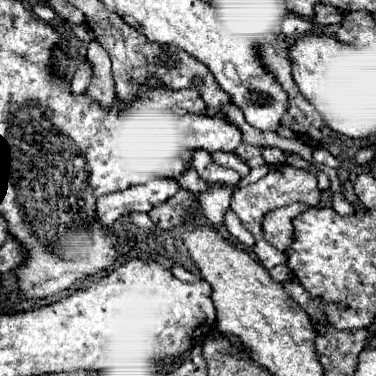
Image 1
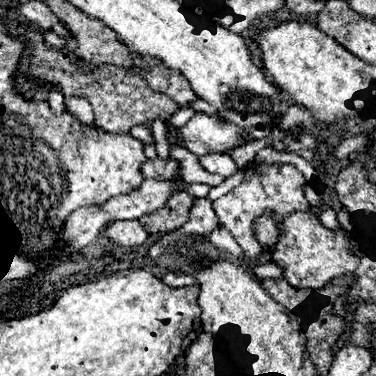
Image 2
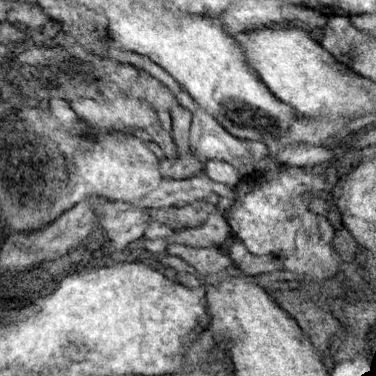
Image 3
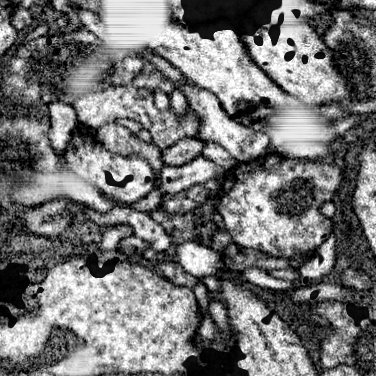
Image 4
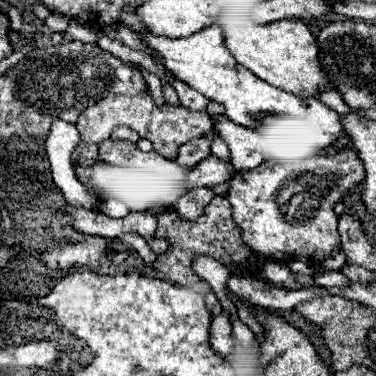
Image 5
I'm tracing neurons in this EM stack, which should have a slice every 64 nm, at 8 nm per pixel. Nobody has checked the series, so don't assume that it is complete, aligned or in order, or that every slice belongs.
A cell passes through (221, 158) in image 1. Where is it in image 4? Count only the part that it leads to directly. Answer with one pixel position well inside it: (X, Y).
(221, 157)

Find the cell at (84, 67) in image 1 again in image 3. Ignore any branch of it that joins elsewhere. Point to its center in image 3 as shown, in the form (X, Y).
(60, 108)

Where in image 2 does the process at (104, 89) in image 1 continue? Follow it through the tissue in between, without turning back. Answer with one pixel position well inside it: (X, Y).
(80, 107)

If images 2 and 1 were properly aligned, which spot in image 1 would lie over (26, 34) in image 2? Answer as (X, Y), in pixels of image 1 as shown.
(49, 25)

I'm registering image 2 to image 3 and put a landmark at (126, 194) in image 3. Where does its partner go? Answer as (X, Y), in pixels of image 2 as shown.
(120, 201)

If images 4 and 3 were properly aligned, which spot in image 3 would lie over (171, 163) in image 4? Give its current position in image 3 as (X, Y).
(181, 175)

